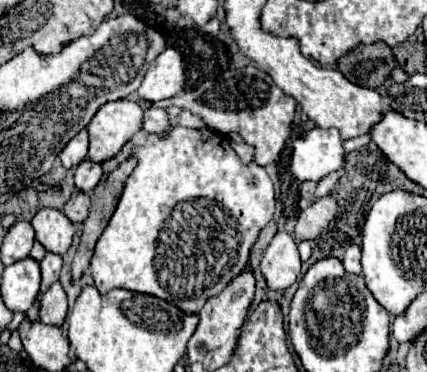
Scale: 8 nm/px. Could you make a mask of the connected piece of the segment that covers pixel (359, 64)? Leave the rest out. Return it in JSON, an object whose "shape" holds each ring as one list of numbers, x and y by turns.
{"shape":[[387,43,359,45,337,61,337,69,355,85,377,89,397,67]]}

